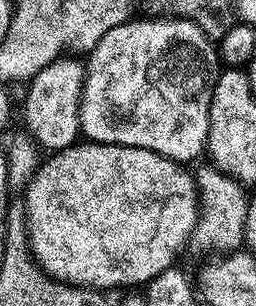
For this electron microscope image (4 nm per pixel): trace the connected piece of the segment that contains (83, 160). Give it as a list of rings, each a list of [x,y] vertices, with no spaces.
[[[75,142],[68,148],[61,148],[59,152],[47,155],[45,160],[39,165],[38,173],[35,174],[33,179],[29,182],[24,190],[24,203],[26,205],[26,228],[30,232],[30,249],[34,255],[35,260],[38,261],[38,265],[52,277],[53,280],[65,280],[67,284],[73,284],[80,288],[92,288],[95,290],[107,290],[106,288],[126,288],[122,290],[130,290],[133,284],[141,284],[141,286],[146,286],[150,280],[156,278],[164,270],[175,267],[178,255],[182,252],[182,247],[187,243],[191,243],[194,227],[198,221],[198,187],[194,185],[194,177],[189,171],[185,172],[183,165],[176,160],[170,160],[166,156],[161,156],[156,154],[152,150],[144,150],[143,148],[137,148],[136,146],[120,146],[119,144],[96,144],[93,142]]]

